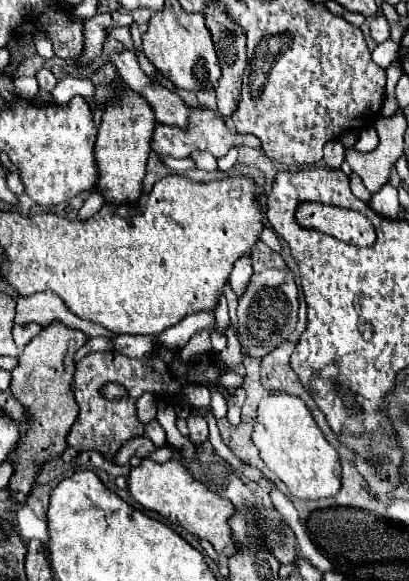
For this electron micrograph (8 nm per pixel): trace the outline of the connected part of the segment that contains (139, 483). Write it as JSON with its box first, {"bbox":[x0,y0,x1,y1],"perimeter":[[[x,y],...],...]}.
{"bbox":[127,459,237,555],"perimeter":[[[145,459],[139,467],[131,469],[127,477],[127,489],[129,489],[129,495],[139,505],[143,505],[149,511],[157,511],[167,521],[181,525],[183,529],[197,535],[199,539],[207,539],[219,555],[235,553],[237,545],[233,547],[231,529],[227,525],[227,517],[235,513],[231,501],[221,499],[219,495],[209,491],[205,485],[195,481],[181,461],[171,459],[167,463],[155,463],[151,459]]]}

